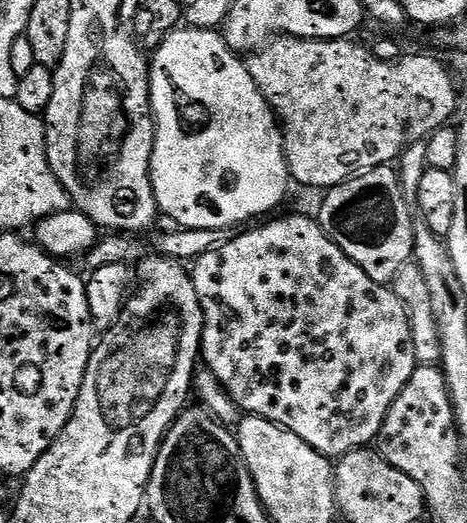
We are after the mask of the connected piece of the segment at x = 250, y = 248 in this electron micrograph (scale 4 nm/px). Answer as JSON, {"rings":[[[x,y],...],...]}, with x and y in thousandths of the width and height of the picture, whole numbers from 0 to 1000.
{"rings":[[[606,413],[600,421],[578,421],[580,419],[574,419],[570,424],[563,424],[574,424],[574,428],[563,428],[557,436],[542,438],[540,444],[520,444],[514,451],[497,449],[486,461],[469,468],[467,474],[448,478],[437,489],[428,489],[424,497],[415,499],[413,533],[418,537],[426,583],[435,595],[435,662],[430,667],[430,688],[439,698],[441,709],[454,711],[458,719],[469,725],[469,736],[495,755],[499,769],[522,790],[540,795],[557,795],[576,807],[597,811],[604,818],[615,818],[627,830],[636,830],[636,837],[653,837],[653,845],[662,845],[662,853],[670,853],[670,860],[679,860],[690,872],[724,876],[749,864],[760,864],[767,857],[788,855],[788,851],[809,836],[816,815],[833,792],[833,776],[842,776],[850,753],[859,753],[867,730],[876,730],[876,723],[884,723],[884,707],[893,702],[893,690],[889,686],[889,629],[882,621],[880,606],[872,600],[872,589],[859,577],[859,570],[850,570],[844,556],[839,556],[831,545],[803,543],[799,532],[790,532],[790,524],[782,524],[782,516],[773,516],[773,509],[758,505],[758,501],[754,501],[713,461],[709,461],[696,447],[692,434],[683,430],[681,419],[666,415],[664,421],[657,413]]]}

